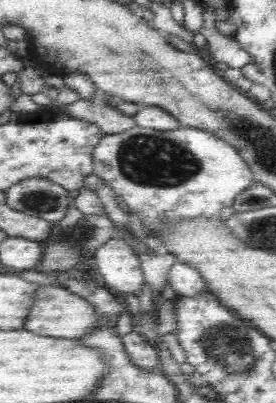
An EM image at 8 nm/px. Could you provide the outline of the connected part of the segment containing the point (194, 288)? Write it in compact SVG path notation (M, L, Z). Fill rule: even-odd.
M176 261L167 272L168 282L175 295L197 296L206 292L206 283L200 272L186 262Z

